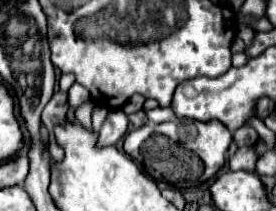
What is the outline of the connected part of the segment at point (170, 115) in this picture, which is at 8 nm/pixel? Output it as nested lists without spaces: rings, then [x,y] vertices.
[[[171,107],[167,109],[153,109],[153,111],[147,111],[147,117],[155,123],[165,123],[165,121],[173,121],[175,119],[175,113]]]

